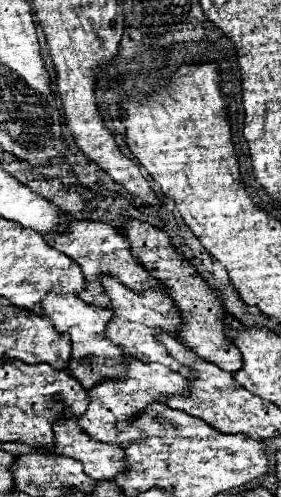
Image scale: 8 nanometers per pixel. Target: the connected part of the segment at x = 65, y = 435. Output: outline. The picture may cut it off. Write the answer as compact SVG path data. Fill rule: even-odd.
M60 420L54 424L56 446L54 452L74 458L84 464L84 472L94 480L112 480L122 470L128 470L124 462L126 454L122 446L104 444L80 430L76 420Z

